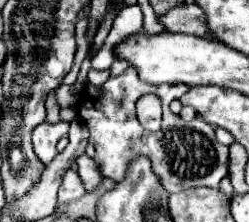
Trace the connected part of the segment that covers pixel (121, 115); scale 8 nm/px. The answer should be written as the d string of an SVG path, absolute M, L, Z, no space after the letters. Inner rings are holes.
M128 67L118 77L110 77L100 87L96 87L92 83L88 83L84 87L84 91L80 93L76 109L78 109L80 119L84 121L84 125L90 131L90 141L88 141L88 147L86 147L86 155L92 157L98 163L98 167L100 167L104 177L110 177L114 181L122 181L124 175L126 175L126 163L130 163L130 157L146 155L152 161L154 173L160 177L160 183L162 183L162 187L166 187L168 193L178 193L178 191L184 191L184 189L190 189L190 187L218 187L220 185L220 181L228 175L228 147L216 141L214 127L210 127L210 123L186 123L186 121L182 121L180 115L172 113L170 107L168 107L172 99L182 97L188 89L190 87L184 85L184 83L162 83L162 85L146 83L146 81L142 81L138 77L134 67ZM146 93L154 93L162 101L162 111L164 111L162 129L156 131L156 133L146 131L140 125L140 121L136 117L136 111L134 111L136 109L136 101Z

